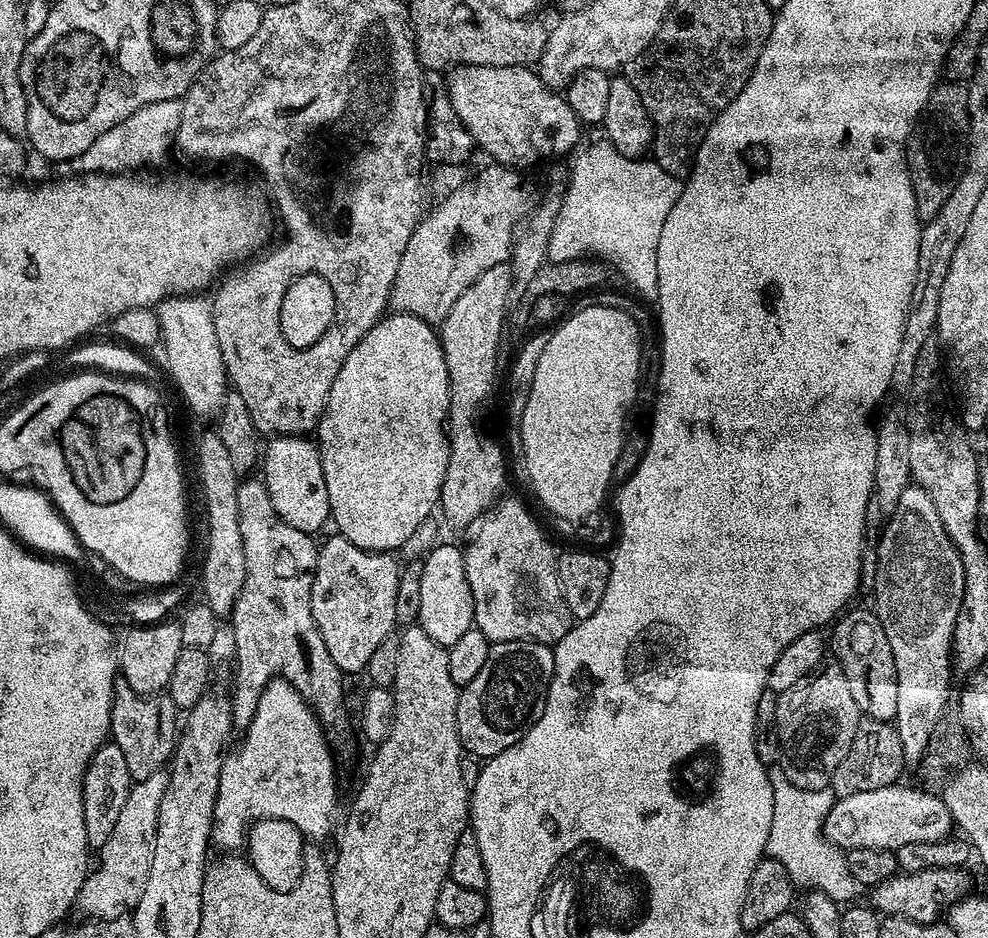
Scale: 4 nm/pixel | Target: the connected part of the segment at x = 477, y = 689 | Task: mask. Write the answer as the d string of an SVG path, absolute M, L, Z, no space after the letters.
M529 640L493 643L482 670L460 688L456 725L461 749L487 758L514 746L542 718L553 674L554 651L549 645Z

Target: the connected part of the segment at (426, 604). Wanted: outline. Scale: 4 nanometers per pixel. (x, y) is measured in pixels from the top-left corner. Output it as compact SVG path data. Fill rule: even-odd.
M437 543L436 547L431 548L422 561L422 595L418 597L418 627L426 630L426 634L430 634L430 638L434 638L434 642L449 649L462 634L474 626L474 598L470 594L470 582L466 582L463 551L452 544L444 543Z

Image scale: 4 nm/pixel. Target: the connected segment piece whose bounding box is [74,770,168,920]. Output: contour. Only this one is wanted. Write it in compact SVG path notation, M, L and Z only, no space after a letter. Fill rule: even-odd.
M161 770L150 774L150 778L133 783L130 794L126 798L126 806L122 806L122 814L118 814L118 822L114 822L114 830L110 830L110 838L99 848L94 867L85 875L84 884L76 896L75 909L87 919L113 920L125 915L135 908L141 898L146 882L146 874L152 861L152 843L156 837L156 818L162 794L168 781L167 771Z

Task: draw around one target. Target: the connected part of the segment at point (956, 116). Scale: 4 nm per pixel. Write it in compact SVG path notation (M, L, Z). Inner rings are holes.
M941 82L932 91L924 113L916 121L912 135L908 137L908 173L912 185L916 188L917 197L932 203L933 209L946 206L946 198L962 178L965 161L961 158L968 155L968 127L970 110L967 108L967 87L960 82Z

